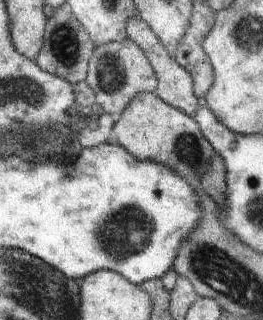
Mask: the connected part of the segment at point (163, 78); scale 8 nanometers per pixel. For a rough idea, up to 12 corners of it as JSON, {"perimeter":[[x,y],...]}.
{"perimeter":[[142,19],[128,39],[140,46],[159,78],[155,95],[194,118],[202,105],[191,76]]}

